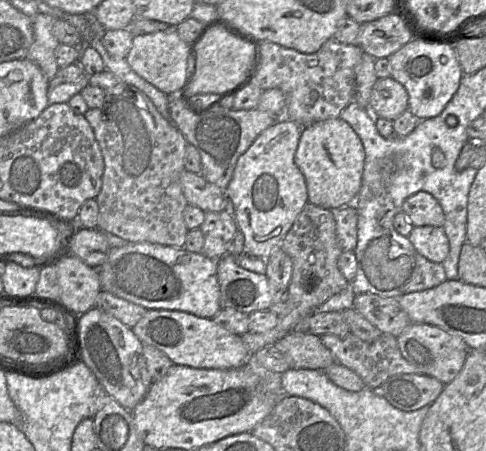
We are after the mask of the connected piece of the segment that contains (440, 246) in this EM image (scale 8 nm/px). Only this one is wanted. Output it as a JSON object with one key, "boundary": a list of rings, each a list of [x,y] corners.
{"boundary":[[[413,227],[407,236],[414,248],[426,259],[442,263],[449,253],[449,241],[443,227]]]}

